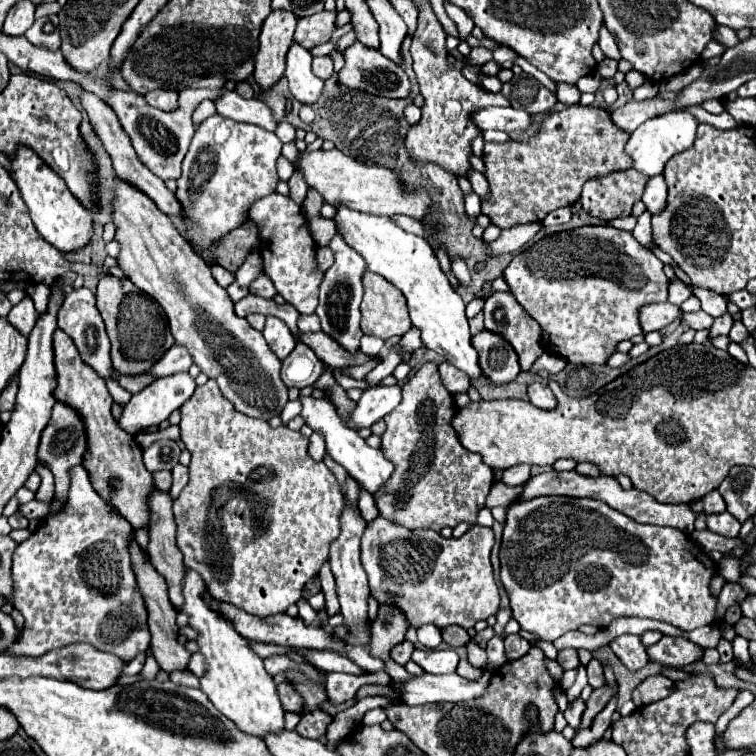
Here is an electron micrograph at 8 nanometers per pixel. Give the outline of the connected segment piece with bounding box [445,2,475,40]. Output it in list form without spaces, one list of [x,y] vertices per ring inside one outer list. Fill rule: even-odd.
[[[445,2],[445,10],[447,10],[447,14],[449,14],[449,18],[457,24],[457,28],[459,28],[459,38],[461,40],[465,40],[465,36],[467,34],[471,34],[471,30],[473,30],[473,20],[471,20],[471,16],[463,10],[463,8],[459,8],[459,6],[455,6],[455,4],[451,4],[451,2]]]

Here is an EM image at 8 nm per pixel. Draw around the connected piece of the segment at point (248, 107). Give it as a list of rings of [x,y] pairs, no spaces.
[[[223,88],[219,92],[219,96],[213,100],[213,104],[215,104],[217,112],[225,118],[231,118],[231,120],[237,120],[237,122],[259,124],[259,126],[263,126],[265,130],[271,130],[271,132],[275,130],[277,120],[271,116],[271,110],[255,98],[247,100],[247,98],[241,98],[235,90]]]

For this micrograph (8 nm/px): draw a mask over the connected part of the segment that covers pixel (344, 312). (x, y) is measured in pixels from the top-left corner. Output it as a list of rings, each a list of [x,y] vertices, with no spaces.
[[[337,232],[329,244],[329,248],[335,254],[333,266],[325,272],[323,282],[319,286],[319,306],[317,306],[317,316],[321,318],[321,328],[325,334],[329,334],[333,340],[337,340],[343,348],[349,352],[355,352],[359,348],[359,338],[363,336],[359,328],[359,304],[363,298],[363,274],[367,272],[367,262],[363,260],[357,250],[353,250],[345,238]]]

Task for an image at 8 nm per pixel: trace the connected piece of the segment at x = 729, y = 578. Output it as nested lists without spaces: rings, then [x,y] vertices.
[[[724,556],[718,563],[718,572],[727,582],[737,583],[741,578],[739,561],[739,558]]]

